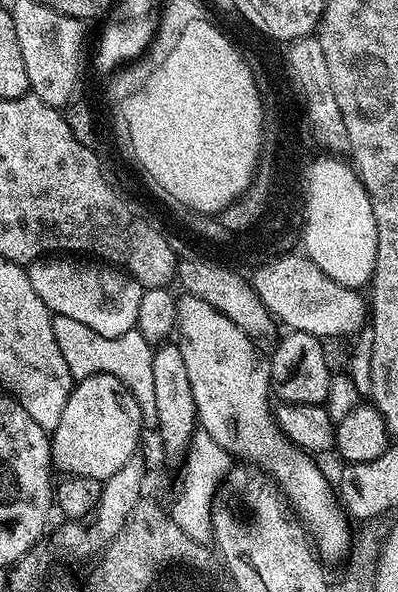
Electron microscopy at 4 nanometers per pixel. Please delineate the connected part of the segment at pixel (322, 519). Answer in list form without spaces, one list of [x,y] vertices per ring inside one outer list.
[[[189,294],[177,301],[176,343],[180,354],[184,354],[184,366],[188,370],[188,382],[192,382],[192,398],[196,402],[198,423],[231,457],[239,456],[239,461],[257,466],[273,483],[289,511],[306,529],[317,555],[323,561],[338,560],[347,555],[352,547],[350,536],[351,521],[338,502],[335,485],[318,469],[313,455],[297,448],[278,428],[274,420],[272,389],[270,387],[270,365],[257,352],[255,341],[240,330],[224,314],[217,312],[208,302]]]

